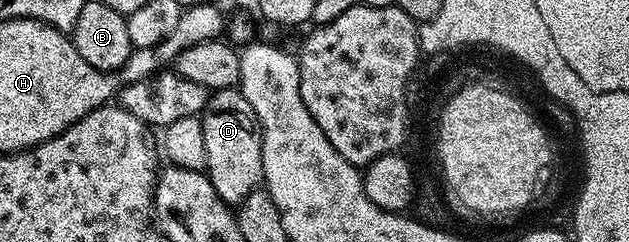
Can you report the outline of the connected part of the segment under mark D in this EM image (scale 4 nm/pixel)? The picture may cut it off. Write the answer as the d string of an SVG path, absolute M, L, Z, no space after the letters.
M227 87L211 92L199 121L202 125L202 138L206 141L208 180L224 203L239 205L261 186L264 178L260 123L256 120L254 109L239 89Z

